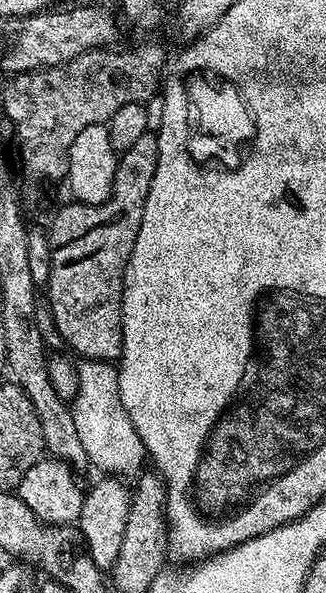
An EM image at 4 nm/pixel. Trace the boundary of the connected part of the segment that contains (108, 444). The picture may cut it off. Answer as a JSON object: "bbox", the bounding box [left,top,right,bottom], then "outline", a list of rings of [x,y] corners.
{"bbox":[72,360,148,478],"outline":[[[86,360],[77,365],[79,388],[78,395],[72,400],[72,408],[75,418],[76,431],[80,436],[80,442],[87,452],[89,463],[95,468],[103,468],[103,473],[109,474],[114,478],[133,477],[143,471],[147,463],[148,453],[136,426],[132,424],[132,418],[127,414],[122,399],[118,393],[118,369],[113,363],[104,360]]]}

